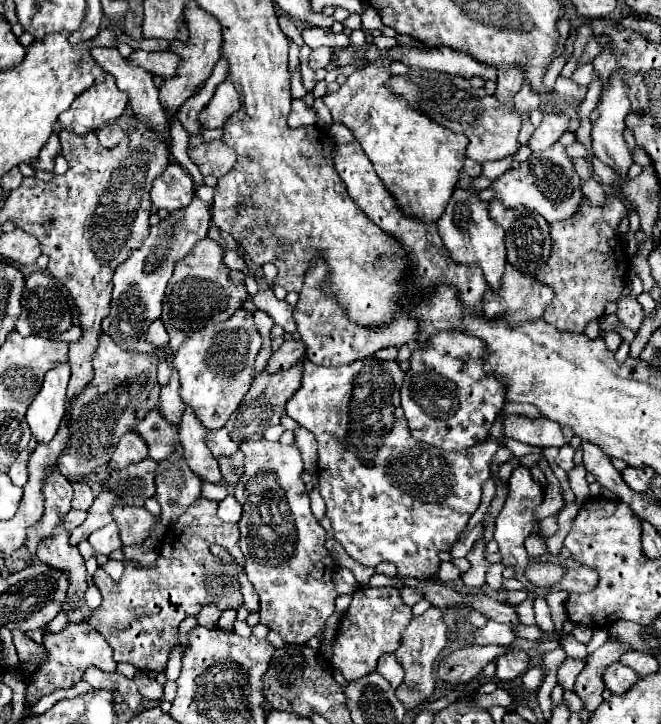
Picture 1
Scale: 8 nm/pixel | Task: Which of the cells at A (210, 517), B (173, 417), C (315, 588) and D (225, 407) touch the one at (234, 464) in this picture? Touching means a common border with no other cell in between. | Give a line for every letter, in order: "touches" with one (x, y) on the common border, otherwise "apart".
A: apart
B: apart
C: touches (243, 465)
D: apart

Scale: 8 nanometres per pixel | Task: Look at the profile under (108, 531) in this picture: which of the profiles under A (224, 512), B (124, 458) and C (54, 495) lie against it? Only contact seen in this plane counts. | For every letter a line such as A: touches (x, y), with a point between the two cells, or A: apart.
A: apart
B: apart
C: apart

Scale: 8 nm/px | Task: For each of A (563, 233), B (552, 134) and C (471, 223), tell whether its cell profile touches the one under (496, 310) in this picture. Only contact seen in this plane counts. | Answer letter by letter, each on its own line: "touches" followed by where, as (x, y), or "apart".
A: touches (551, 289)
B: apart
C: touches (500, 280)

